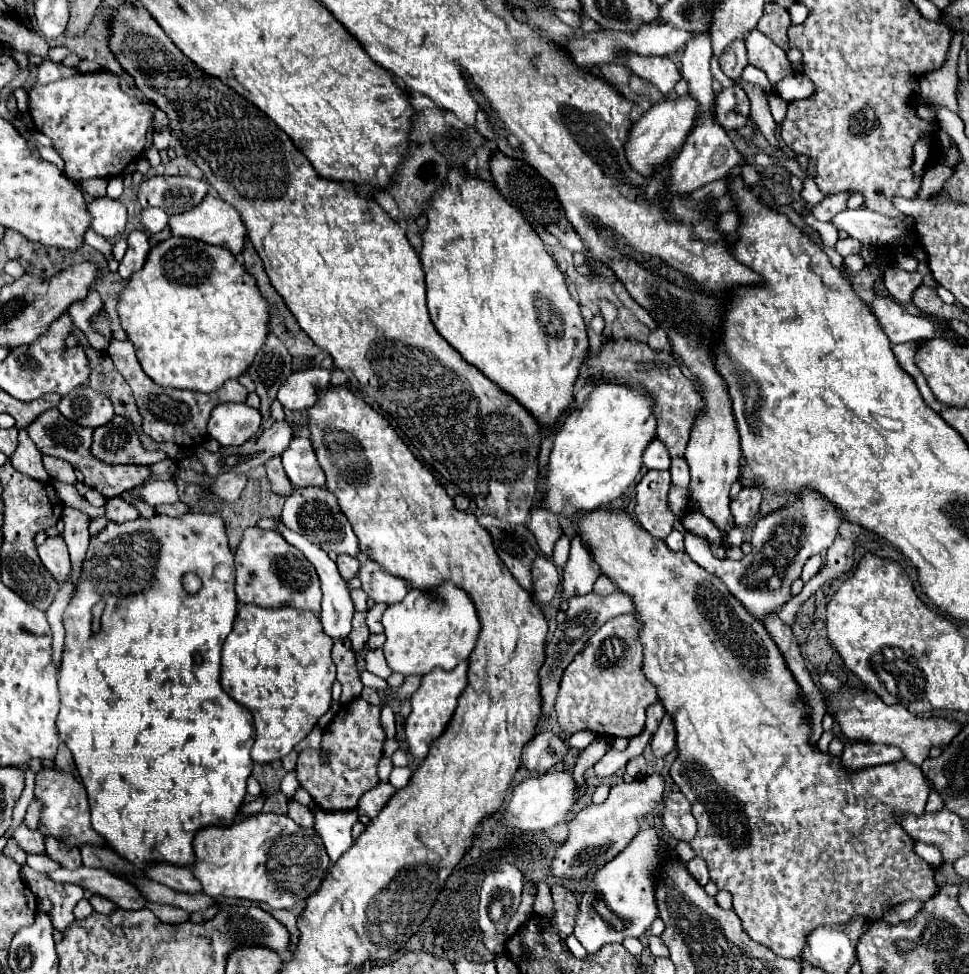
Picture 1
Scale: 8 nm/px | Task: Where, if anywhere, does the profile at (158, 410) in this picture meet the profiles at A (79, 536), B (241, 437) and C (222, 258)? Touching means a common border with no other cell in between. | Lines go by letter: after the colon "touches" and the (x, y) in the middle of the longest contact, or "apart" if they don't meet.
A: apart
B: touches (214, 408)
C: touches (172, 387)

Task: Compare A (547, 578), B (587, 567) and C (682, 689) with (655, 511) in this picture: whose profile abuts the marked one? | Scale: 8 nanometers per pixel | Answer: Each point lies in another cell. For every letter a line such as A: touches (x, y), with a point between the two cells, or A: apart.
A: apart
B: apart
C: touches (645, 528)

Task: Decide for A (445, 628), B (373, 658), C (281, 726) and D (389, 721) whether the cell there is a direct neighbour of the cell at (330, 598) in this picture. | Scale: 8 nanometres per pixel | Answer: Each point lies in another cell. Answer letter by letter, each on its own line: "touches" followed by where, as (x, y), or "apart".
A: apart
B: apart
C: touches (323, 629)
D: apart

